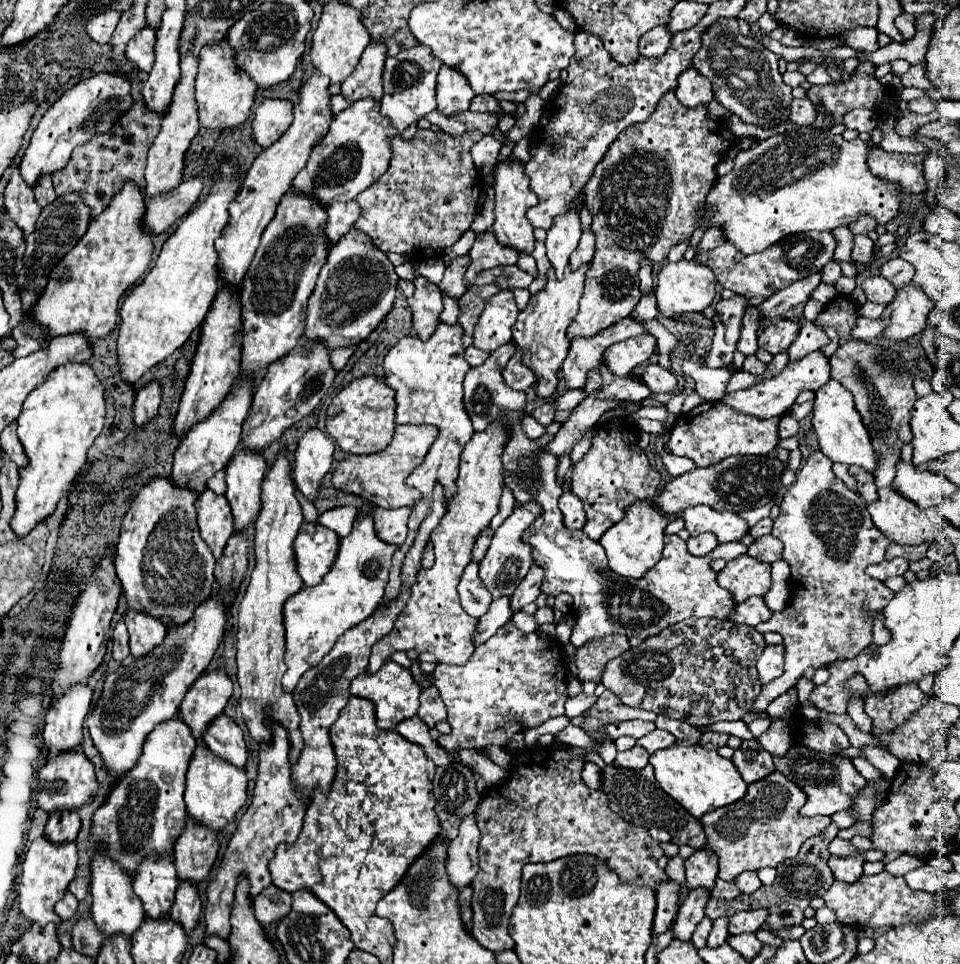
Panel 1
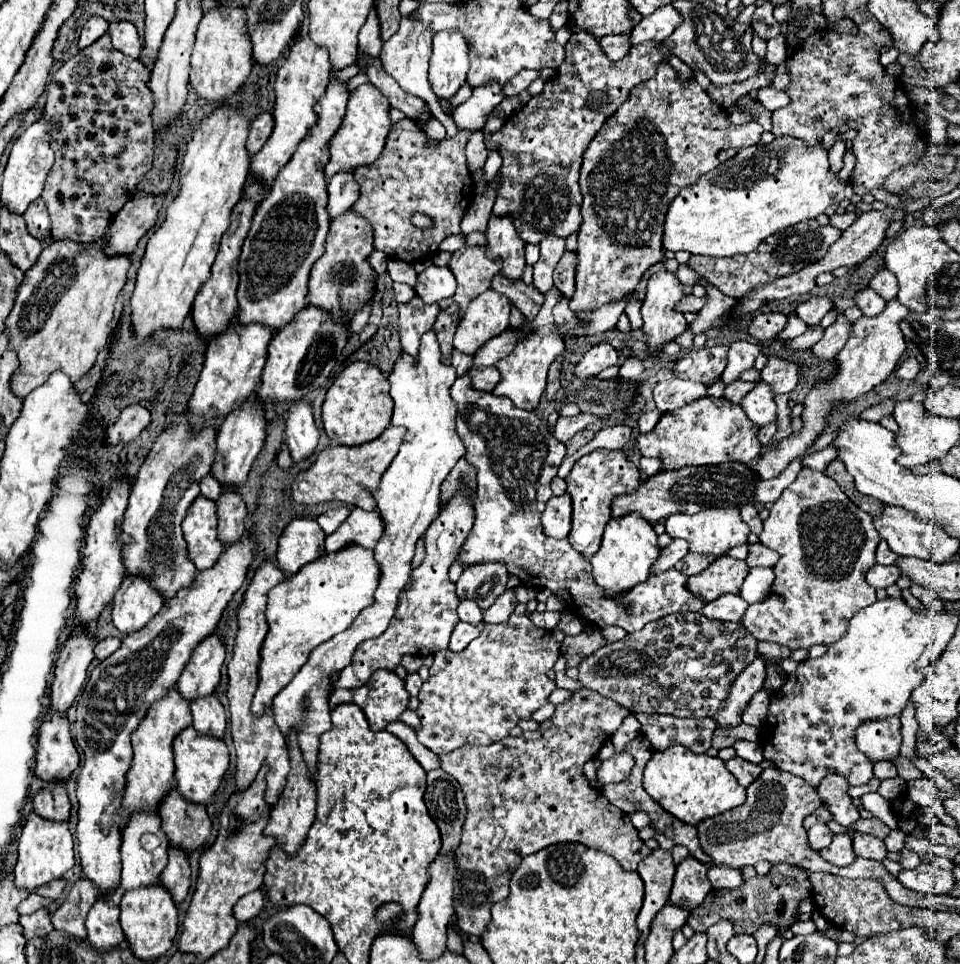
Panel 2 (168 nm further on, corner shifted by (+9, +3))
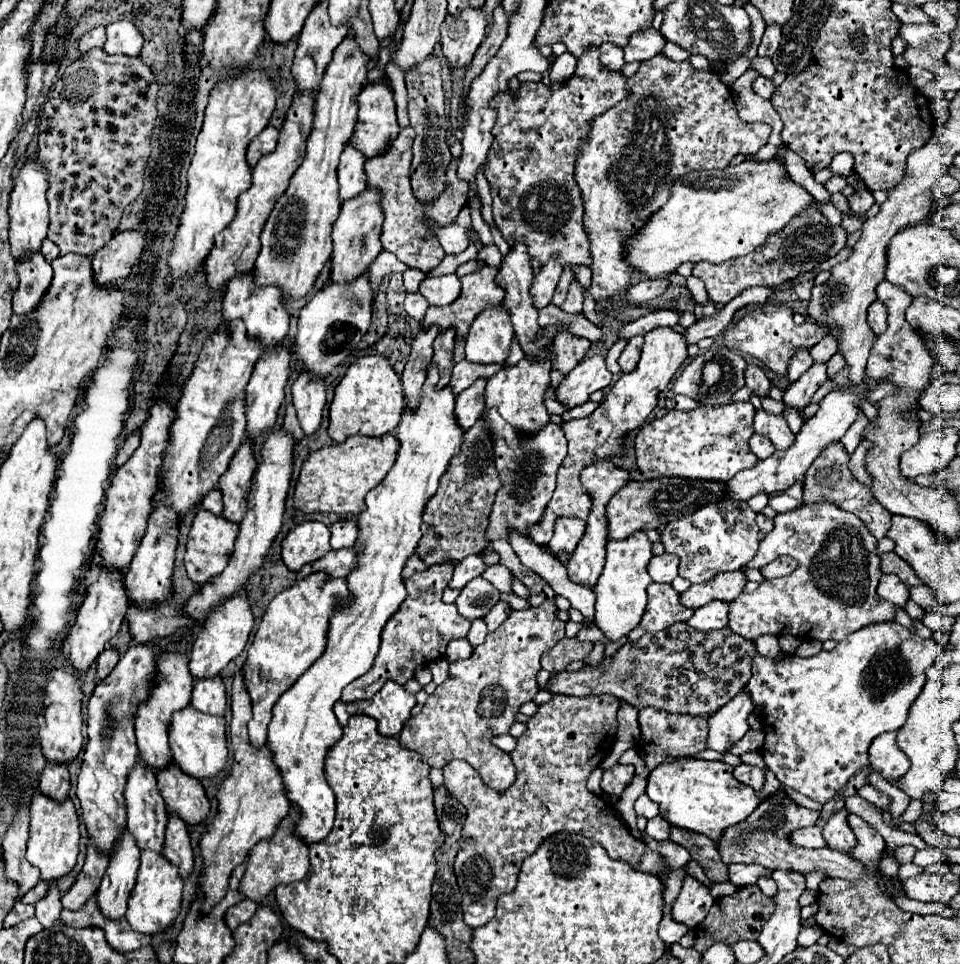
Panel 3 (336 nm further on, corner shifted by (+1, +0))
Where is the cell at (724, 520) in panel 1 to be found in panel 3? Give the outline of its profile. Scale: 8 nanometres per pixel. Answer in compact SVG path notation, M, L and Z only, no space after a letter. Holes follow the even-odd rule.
M724 500L720 504L710 504L698 512L670 522L662 530L662 544L666 552L680 556L680 576L688 578L692 584L706 582L720 572L740 570L758 552L758 526L756 512L746 502Z

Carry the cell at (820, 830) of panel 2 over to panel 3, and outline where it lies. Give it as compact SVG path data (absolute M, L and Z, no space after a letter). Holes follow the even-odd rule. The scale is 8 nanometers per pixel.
M810 826L810 828L796 830L792 834L792 844L806 846L806 848L826 848L826 840L822 836L822 828L820 826Z

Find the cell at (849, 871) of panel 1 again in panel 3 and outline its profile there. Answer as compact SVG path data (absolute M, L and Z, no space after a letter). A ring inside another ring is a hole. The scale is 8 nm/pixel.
M848 810L836 812L824 826L824 840L828 848L842 852L842 854L852 854L852 848L856 848L856 838L848 826Z

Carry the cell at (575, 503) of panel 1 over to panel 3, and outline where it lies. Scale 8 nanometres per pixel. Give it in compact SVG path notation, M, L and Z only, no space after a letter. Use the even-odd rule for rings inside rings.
M560 518L560 520L556 520L554 536L548 542L552 554L558 554L562 550L574 552L578 540L584 534L584 528L586 528L584 520L576 520L576 518Z

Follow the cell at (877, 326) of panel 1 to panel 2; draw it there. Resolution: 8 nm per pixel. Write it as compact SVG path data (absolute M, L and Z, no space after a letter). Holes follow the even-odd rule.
M838 315L836 321L824 331L824 337L812 347L814 357L818 357L822 363L832 361L838 355L838 351L844 347L844 341L848 339L850 327L852 325L842 315Z

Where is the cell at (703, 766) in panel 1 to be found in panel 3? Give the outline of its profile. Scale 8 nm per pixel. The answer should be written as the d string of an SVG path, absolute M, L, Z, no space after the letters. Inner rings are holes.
M682 756L680 760L658 764L648 776L646 794L660 806L660 816L666 822L700 832L712 840L718 840L728 826L746 820L762 802L760 794L756 794L752 788L744 784L740 786L740 782L732 776L732 766L694 756Z

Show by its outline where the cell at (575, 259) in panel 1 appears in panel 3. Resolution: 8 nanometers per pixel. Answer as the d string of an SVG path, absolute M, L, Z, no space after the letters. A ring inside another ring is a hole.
M572 280L570 284L570 290L568 290L568 296L566 296L566 302L560 306L564 312L570 312L570 314L580 314L582 312L582 306L584 306L584 294L582 294L582 286L578 280Z

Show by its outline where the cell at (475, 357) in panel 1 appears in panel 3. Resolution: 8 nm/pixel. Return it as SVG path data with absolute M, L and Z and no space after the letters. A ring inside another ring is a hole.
M460 360L454 364L452 370L452 380L450 380L450 388L454 394L460 394L462 390L466 390L476 378L490 378L492 374L496 374L502 366L500 364L472 364L468 360Z

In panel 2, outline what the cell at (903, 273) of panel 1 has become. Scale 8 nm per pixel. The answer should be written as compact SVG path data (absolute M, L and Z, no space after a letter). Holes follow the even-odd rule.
M886 269L876 273L876 277L872 279L870 287L876 293L880 293L880 297L886 299L886 301L892 301L896 297L896 277L892 277L892 273L888 273Z

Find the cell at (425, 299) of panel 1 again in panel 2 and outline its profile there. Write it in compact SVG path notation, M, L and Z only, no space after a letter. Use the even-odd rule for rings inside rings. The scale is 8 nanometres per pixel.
M414 297L410 303L404 303L404 305L398 305L400 309L400 323L398 323L398 331L400 331L400 343L402 343L402 353L408 353L410 357L414 357L416 361L416 355L418 355L418 347L420 347L420 337L432 329L436 317L438 317L438 305L426 305L424 301L420 301L420 297Z

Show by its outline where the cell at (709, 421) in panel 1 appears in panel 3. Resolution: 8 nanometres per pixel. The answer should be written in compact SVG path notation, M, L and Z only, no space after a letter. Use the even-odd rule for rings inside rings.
M730 402L724 406L702 406L690 412L670 410L666 416L652 420L642 426L642 430L636 436L636 456L638 456L638 468L644 474L644 478L664 478L664 476L678 476L678 478L700 478L700 480L730 480L738 472L752 468L758 464L756 454L748 448L748 440L754 434L752 428L752 416L756 408L750 402Z

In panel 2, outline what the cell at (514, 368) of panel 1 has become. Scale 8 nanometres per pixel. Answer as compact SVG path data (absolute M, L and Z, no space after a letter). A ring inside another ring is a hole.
M472 367L468 371L468 375L470 375L470 381L472 381L470 385L476 391L490 391L492 385L496 385L496 381L500 381L496 367Z

